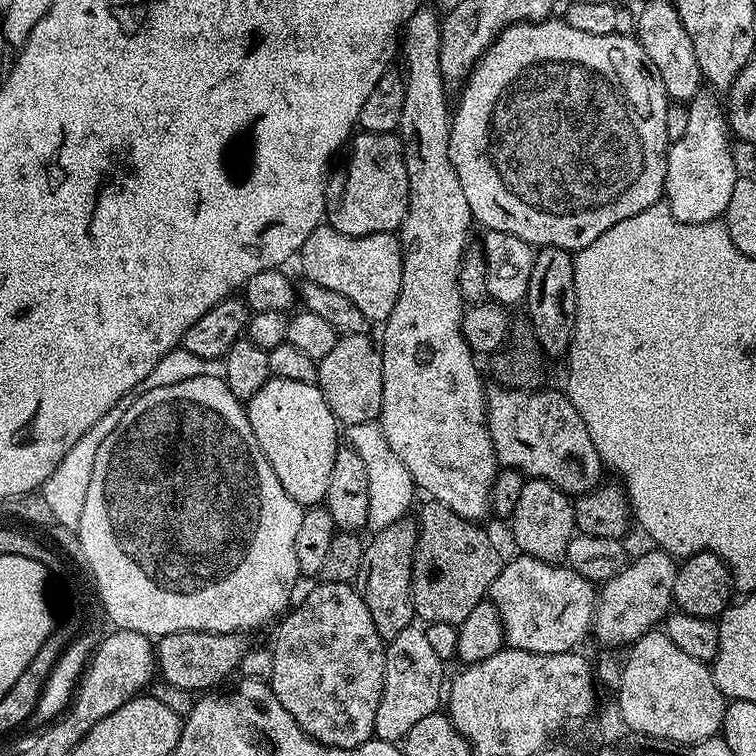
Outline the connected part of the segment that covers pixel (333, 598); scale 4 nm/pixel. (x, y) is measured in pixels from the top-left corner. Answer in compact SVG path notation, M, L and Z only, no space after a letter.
M320 582L317 585L296 609L293 607L279 621L280 632L275 637L280 644L278 702L284 700L282 706L288 704L286 708L292 708L290 718L298 722L311 740L317 740L328 748L357 748L376 734L374 718L378 714L378 702L384 689L386 642L378 634L378 626L374 626L374 618L370 618L366 602L352 584Z

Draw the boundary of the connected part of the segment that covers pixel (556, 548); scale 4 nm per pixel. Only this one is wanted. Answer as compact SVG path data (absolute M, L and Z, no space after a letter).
M535 478L525 482L518 498L518 506L514 506L510 517L512 536L520 547L517 549L523 555L533 556L547 564L561 563L568 555L572 537L577 535L573 503L573 497L569 493L550 482Z

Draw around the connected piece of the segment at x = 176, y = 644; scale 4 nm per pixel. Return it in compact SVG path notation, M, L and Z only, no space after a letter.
M175 632L159 637L154 644L159 679L193 694L207 693L239 669L240 659L250 651L248 639L239 632Z

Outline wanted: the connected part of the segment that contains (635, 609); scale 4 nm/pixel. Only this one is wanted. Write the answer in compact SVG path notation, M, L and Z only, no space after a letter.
M650 548L650 551L644 553L640 558L636 559L633 563L632 561L625 565L625 568L619 572L618 575L612 576L611 579L605 581L601 588L599 589L597 595L597 604L596 604L596 613L593 616L593 627L592 634L593 637L596 636L600 643L606 646L623 646L631 645L635 643L635 640L640 636L644 636L645 633L651 631L654 627L657 627L668 615L672 608L672 598L673 598L673 588L674 588L674 578L676 577L676 572L679 568L675 557L669 555L668 552L665 552L664 549Z

